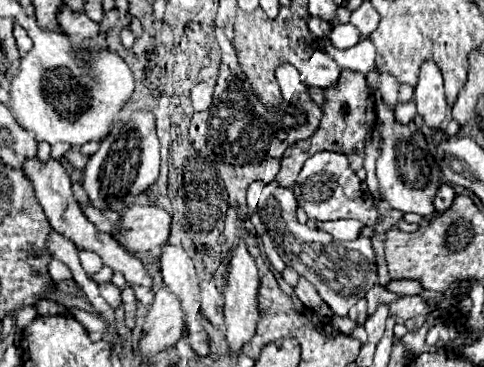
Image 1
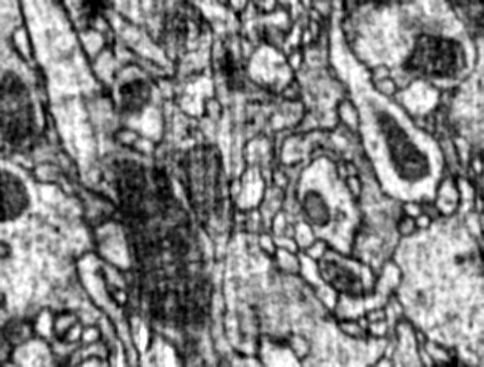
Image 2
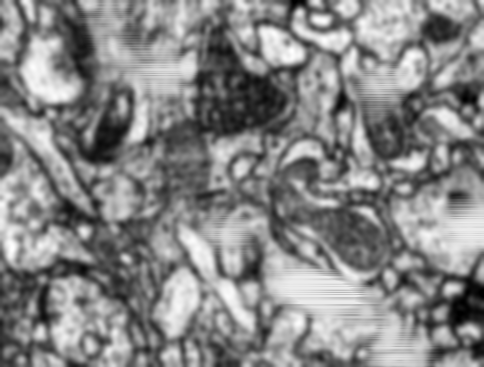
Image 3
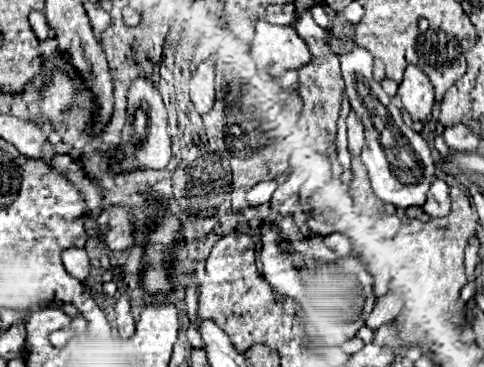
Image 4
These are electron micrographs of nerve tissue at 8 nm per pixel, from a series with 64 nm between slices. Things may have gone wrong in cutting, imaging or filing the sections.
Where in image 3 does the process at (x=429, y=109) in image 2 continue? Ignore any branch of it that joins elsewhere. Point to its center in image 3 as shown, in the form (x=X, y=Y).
(x=411, y=69)

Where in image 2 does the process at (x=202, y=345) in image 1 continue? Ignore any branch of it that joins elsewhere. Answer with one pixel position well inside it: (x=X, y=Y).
(x=246, y=366)

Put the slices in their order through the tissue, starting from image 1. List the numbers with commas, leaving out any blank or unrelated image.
1, 3, 4, 2

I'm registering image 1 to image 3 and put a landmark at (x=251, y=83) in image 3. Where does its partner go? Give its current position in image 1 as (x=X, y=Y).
(x=266, y=119)

